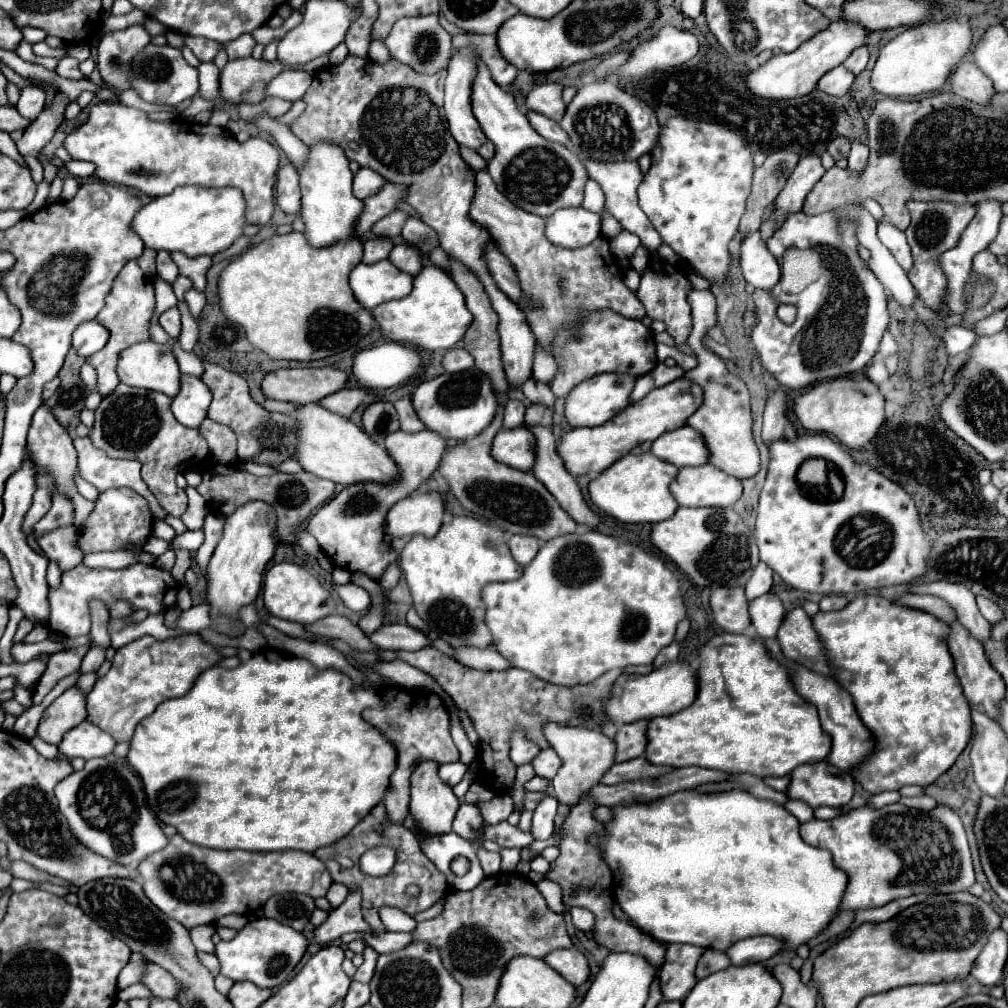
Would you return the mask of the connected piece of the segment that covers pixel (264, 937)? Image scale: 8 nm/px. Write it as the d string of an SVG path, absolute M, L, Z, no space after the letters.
M257 918L245 924L245 928L241 928L237 932L237 936L229 942L219 942L215 946L215 956L221 962L221 974L231 978L231 980L249 980L259 988L275 988L281 986L293 972L293 968L299 964L299 960L303 958L305 950L307 950L307 938L277 922L277 920L269 920L269 918Z

